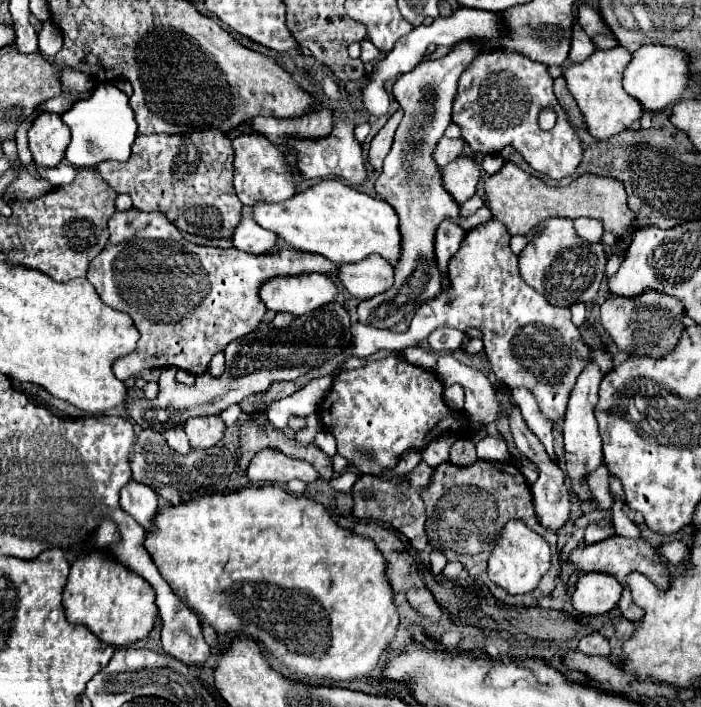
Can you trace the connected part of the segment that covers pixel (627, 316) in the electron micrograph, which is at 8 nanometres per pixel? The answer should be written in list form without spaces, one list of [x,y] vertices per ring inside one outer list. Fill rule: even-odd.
[[[647,290],[635,298],[611,296],[601,306],[601,324],[611,334],[619,350],[627,354],[635,352],[635,354],[647,354],[655,358],[665,356],[677,344],[677,338],[681,336],[681,330],[683,330],[679,318],[683,316],[685,316],[683,306],[677,298],[673,300],[671,296],[659,294],[653,290]]]

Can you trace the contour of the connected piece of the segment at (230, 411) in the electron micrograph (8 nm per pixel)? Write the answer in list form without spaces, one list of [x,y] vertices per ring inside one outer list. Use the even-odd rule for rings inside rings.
[[[231,404],[229,408],[225,408],[225,410],[221,412],[221,418],[225,420],[227,426],[233,426],[233,424],[239,420],[239,416],[241,416],[241,408],[239,408],[239,404]]]

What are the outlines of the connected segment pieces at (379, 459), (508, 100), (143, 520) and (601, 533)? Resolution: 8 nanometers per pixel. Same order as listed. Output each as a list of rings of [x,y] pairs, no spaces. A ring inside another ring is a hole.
[[[387,356],[381,360],[371,360],[357,370],[339,372],[333,380],[333,388],[329,390],[327,398],[319,406],[319,414],[321,414],[323,426],[337,440],[337,452],[343,458],[347,458],[353,464],[353,468],[357,468],[361,474],[373,474],[373,476],[379,476],[385,468],[395,468],[405,450],[409,448],[423,450],[437,434],[439,424],[441,424],[441,434],[445,432],[465,434],[467,430],[467,424],[463,420],[465,414],[453,412],[445,404],[443,384],[435,376],[435,372],[413,366],[401,356]]]
[[[515,50],[481,52],[479,58],[471,62],[469,70],[459,78],[457,96],[453,100],[453,122],[461,128],[463,140],[471,150],[493,154],[505,146],[513,146],[531,168],[557,180],[571,176],[583,156],[581,142],[553,94],[553,80],[547,74],[547,66]],[[547,106],[557,114],[557,124],[551,132],[539,128],[539,112]]]
[[[129,480],[129,484],[121,488],[119,506],[129,516],[133,516],[143,528],[151,528],[155,512],[159,510],[155,490],[145,484],[139,484],[135,480]]]
[[[603,518],[601,524],[587,528],[587,532],[585,532],[585,544],[601,542],[601,540],[605,540],[605,538],[611,538],[613,534],[615,534],[615,526],[613,526],[611,518]]]

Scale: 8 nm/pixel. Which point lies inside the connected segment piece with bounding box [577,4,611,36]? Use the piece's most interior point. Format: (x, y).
(589, 20)

